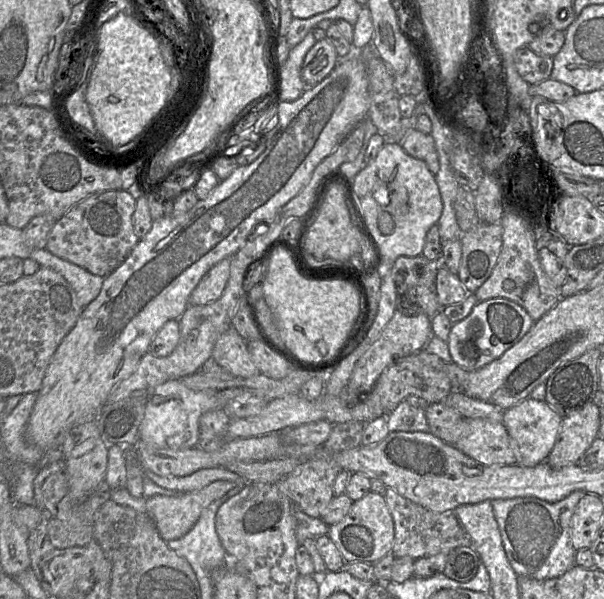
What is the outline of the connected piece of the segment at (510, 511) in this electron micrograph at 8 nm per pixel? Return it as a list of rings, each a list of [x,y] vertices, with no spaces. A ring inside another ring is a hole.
[[[574,491],[564,499],[549,503],[536,497],[492,500],[507,559],[518,577],[536,580],[557,578],[575,564],[576,550],[571,541],[571,518],[586,493]]]

